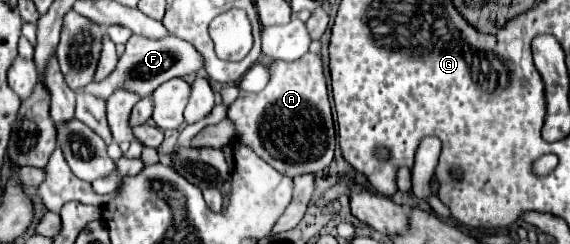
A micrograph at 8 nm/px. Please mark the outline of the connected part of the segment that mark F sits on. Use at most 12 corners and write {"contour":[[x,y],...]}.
{"contour":[[132,35],[116,69],[82,91],[148,97],[172,77],[204,69],[194,45]]}

